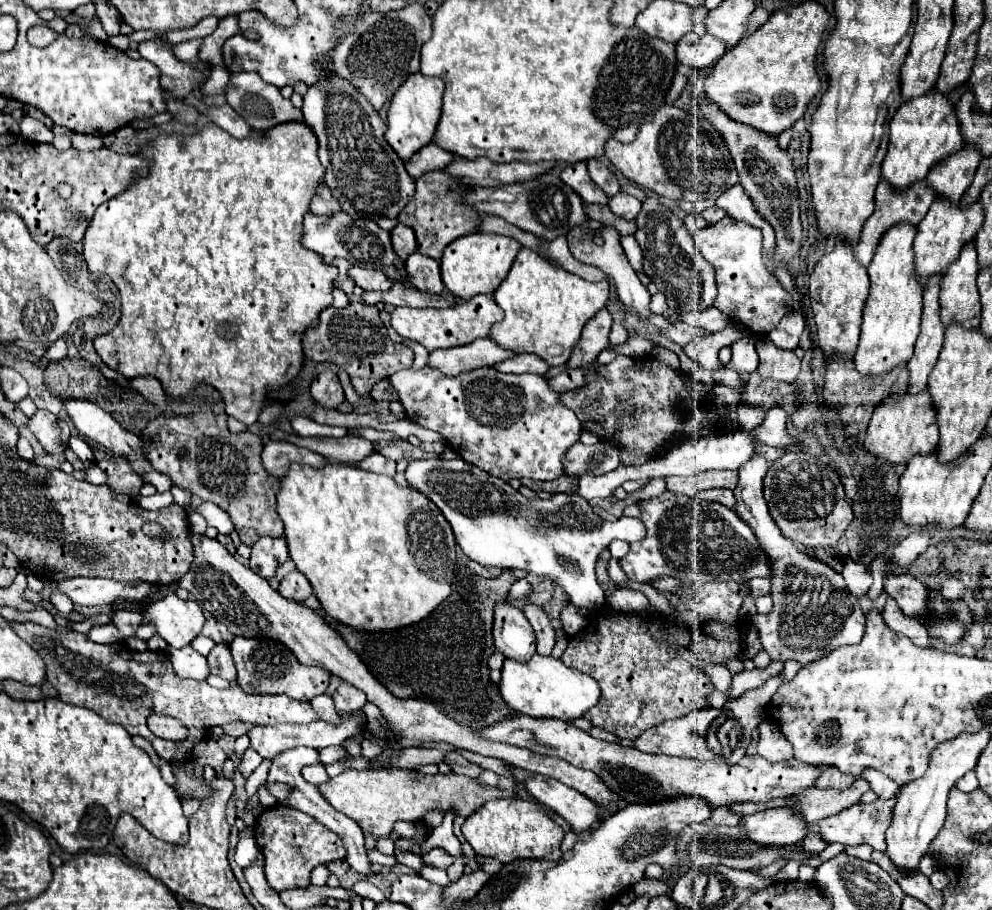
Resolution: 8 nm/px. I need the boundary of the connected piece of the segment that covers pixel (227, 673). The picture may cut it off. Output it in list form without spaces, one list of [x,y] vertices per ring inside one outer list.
[[[215,644],[215,648],[209,652],[207,660],[209,660],[211,674],[217,674],[225,680],[235,682],[235,664],[233,664],[233,658],[231,658],[227,644]]]

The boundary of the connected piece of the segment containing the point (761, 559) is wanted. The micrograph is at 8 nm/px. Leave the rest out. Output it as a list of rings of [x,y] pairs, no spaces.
[[[675,492],[639,502],[639,508],[647,536],[641,542],[633,542],[627,556],[619,560],[629,580],[651,582],[661,576],[675,576],[691,584],[695,580],[725,582],[731,578],[745,582],[755,576],[769,578],[769,564],[765,554],[761,554],[755,534],[751,534],[749,526],[731,508]]]

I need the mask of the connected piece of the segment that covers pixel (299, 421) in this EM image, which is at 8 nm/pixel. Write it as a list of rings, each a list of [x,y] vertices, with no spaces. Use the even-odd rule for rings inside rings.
[[[297,416],[291,421],[294,432],[303,437],[319,436],[341,438],[347,434],[347,428],[339,426],[323,426],[303,416]]]

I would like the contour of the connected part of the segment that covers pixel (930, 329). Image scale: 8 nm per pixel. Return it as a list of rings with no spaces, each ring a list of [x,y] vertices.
[[[933,276],[923,292],[923,316],[921,332],[915,342],[915,354],[907,364],[909,370],[909,394],[919,394],[927,388],[927,378],[939,358],[943,346],[945,328],[939,320],[939,282],[941,276]]]

